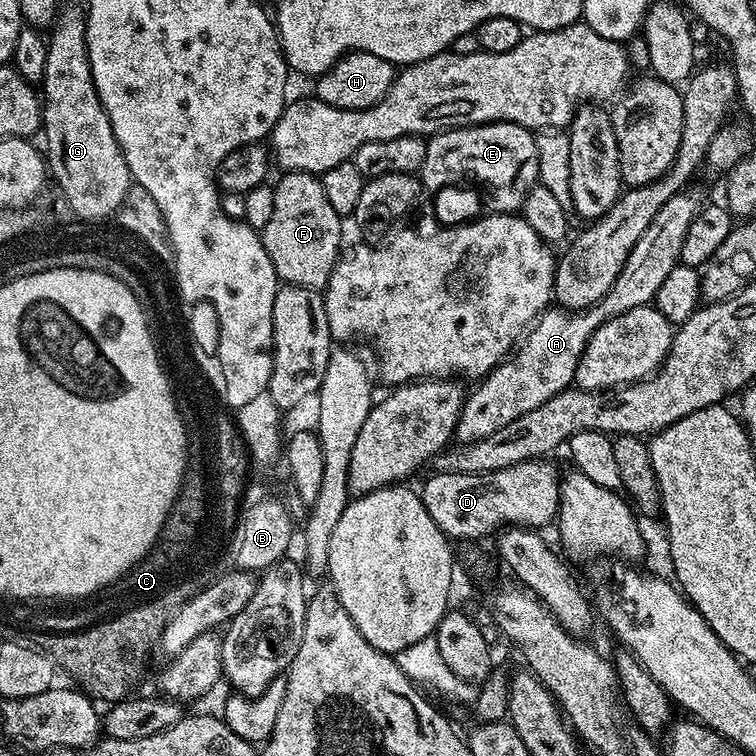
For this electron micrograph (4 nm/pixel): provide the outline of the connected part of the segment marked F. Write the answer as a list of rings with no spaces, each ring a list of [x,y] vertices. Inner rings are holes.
[[[284,172],[281,177],[280,181],[275,181],[274,211],[270,222],[266,222],[266,226],[260,232],[260,240],[266,246],[266,254],[270,254],[270,262],[274,262],[277,281],[322,290],[328,285],[336,261],[342,255],[342,247],[340,248],[342,218],[326,199],[326,190],[322,190],[319,175],[310,172]]]

